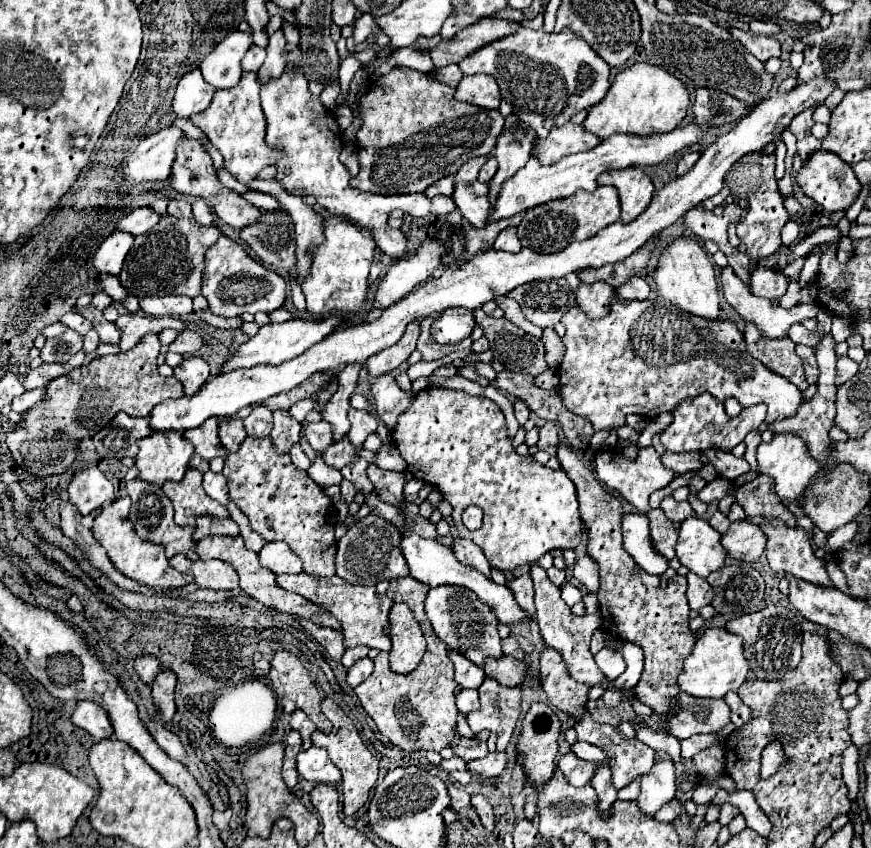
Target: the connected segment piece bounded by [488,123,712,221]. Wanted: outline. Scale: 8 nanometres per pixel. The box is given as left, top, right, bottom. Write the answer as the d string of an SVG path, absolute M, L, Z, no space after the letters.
M686 125L680 129L674 129L670 133L662 133L662 135L650 135L650 137L628 137L628 135L612 135L608 139L604 139L596 149L584 151L584 153L576 153L576 155L568 155L560 161L556 161L556 165L542 165L540 161L536 161L534 157L518 171L514 173L508 181L502 183L502 189L498 193L498 199L488 215L488 221L500 221L506 217L514 217L520 211L528 211L536 205L554 201L554 199L564 199L570 197L572 193L576 193L578 189L584 191L594 191L596 185L596 177L604 171L610 169L624 169L624 167L632 167L632 165L658 165L666 159L670 159L674 153L678 153L680 149L700 141L704 137L706 131L710 131L710 125Z

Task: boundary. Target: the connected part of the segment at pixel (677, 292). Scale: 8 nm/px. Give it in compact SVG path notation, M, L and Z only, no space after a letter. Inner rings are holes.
M678 237L662 251L658 267L654 271L654 281L658 293L672 305L704 319L720 319L720 301L718 301L718 283L714 275L714 265L708 259L706 251L694 239Z

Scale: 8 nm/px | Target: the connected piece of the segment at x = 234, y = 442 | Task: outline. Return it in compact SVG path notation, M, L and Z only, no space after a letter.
M240 419L220 425L220 443L228 453L236 453L244 439L246 439L246 431Z

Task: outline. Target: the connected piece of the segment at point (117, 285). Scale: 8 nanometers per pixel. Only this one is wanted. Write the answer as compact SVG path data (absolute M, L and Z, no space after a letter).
M102 277L100 279L100 287L102 287L102 291L106 291L114 301L122 301L124 297L126 297L126 289L122 287L122 283L120 283L120 279L118 277Z

